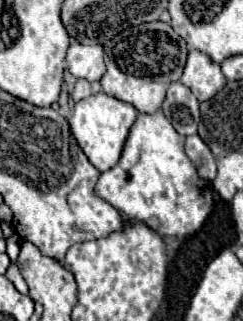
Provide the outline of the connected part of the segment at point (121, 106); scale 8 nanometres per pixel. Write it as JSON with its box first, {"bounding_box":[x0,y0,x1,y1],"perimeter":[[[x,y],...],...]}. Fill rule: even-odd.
{"bounding_box":[69,91,137,171],"perimeter":[[[99,91],[95,95],[75,103],[73,113],[69,117],[69,125],[71,125],[71,133],[75,135],[79,147],[87,155],[87,159],[99,171],[107,171],[119,161],[125,139],[129,135],[129,129],[135,123],[135,117],[137,117],[137,111],[135,111],[133,105],[123,103],[123,101],[115,99],[115,97],[109,97],[103,91]]]}

